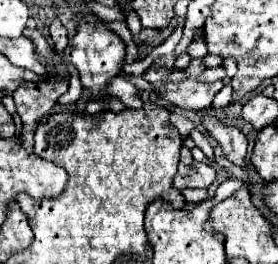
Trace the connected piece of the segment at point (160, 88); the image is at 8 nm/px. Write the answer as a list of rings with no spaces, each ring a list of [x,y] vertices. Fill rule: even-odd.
[[[191,61],[191,65],[187,65],[183,71],[187,71],[187,79],[183,81],[169,81],[167,75],[169,71],[173,71],[175,67],[157,67],[157,65],[151,65],[143,79],[147,83],[153,85],[153,91],[181,107],[181,109],[187,109],[187,111],[201,111],[201,109],[207,109],[211,107],[213,103],[213,97],[215,93],[223,87],[223,83],[201,83],[199,81],[199,75],[205,71],[203,67],[203,61]]]

